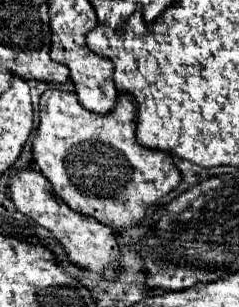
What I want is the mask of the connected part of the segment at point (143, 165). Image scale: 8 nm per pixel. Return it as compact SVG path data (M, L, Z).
M45 91L41 95L41 121L37 129L37 139L33 141L33 157L37 169L49 179L57 197L61 197L73 211L95 217L97 221L109 225L113 231L121 233L137 227L149 207L159 203L169 191L181 183L181 171L173 163L171 155L165 151L143 149L135 139L137 127L137 107L135 99L127 93L119 93L117 109L111 115L95 115L81 107L73 93L65 91Z

